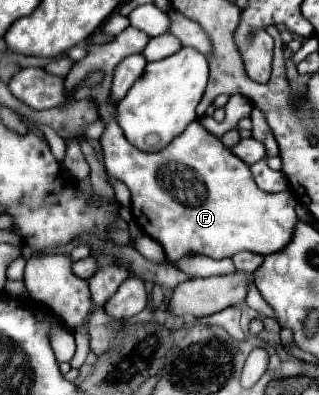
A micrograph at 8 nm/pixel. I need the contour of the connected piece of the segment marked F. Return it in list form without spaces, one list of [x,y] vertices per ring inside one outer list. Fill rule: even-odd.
[[[126,27],[120,35],[116,35],[116,39],[112,43],[106,43],[106,45],[88,43],[86,57],[82,61],[74,63],[70,73],[64,77],[64,85],[66,85],[66,93],[70,95],[70,101],[90,99],[96,107],[98,119],[106,123],[106,129],[100,137],[100,149],[102,149],[104,165],[112,177],[120,179],[130,189],[134,223],[146,235],[154,237],[162,245],[170,263],[180,261],[186,253],[206,255],[212,259],[232,257],[240,251],[252,251],[252,253],[260,253],[260,255],[276,253],[278,249],[282,249],[286,245],[286,241],[290,241],[290,233],[294,231],[294,221],[298,221],[298,217],[294,213],[296,201],[290,197],[288,189],[280,191],[280,193],[264,193],[262,189],[258,189],[258,185],[252,179],[250,167],[242,159],[238,159],[230,149],[226,149],[222,145],[222,141],[218,137],[214,137],[212,133],[208,133],[198,121],[192,121],[182,135],[172,139],[172,143],[166,149],[156,151],[156,153],[144,153],[126,141],[116,117],[112,115],[112,113],[116,113],[116,103],[110,97],[112,75],[114,75],[116,65],[124,57],[134,55],[134,53],[142,53],[146,43],[148,43],[146,33],[142,33],[140,29],[134,29],[134,27]],[[96,69],[102,69],[108,81],[102,81],[102,85],[94,87],[94,89],[80,87],[80,91],[72,91],[88,73],[92,73]]]

